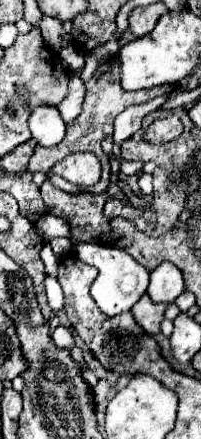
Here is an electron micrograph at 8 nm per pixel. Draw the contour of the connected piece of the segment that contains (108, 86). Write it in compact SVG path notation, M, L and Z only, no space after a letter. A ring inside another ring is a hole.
M108 59L106 63L102 63L102 65L96 69L94 77L86 83L86 99L84 99L84 105L82 105L82 113L78 115L78 119L76 119L72 125L68 125L66 137L62 139L62 143L60 143L60 145L54 145L54 147L48 147L48 149L44 149L44 147L38 145L36 151L34 151L34 155L32 155L32 159L30 159L30 163L28 163L28 171L32 171L32 173L34 173L34 171L48 173L50 167L52 167L56 161L64 159L66 155L72 155L72 153L78 153L78 151L90 151L90 153L94 153L94 155L100 159L100 163L102 163L102 177L100 177L100 181L98 181L96 185L92 185L92 193L102 193L102 191L106 191L106 187L108 187L108 183L110 183L110 181L108 181L108 177L110 177L110 161L108 161L106 153L102 151L102 139L108 137L108 135L112 135L112 131L114 131L114 117L116 117L118 113L122 113L126 107L130 107L130 105L146 103L146 101L154 99L154 97L166 95L166 93L170 93L170 91L174 91L174 89L176 89L176 85L164 85L164 87L152 87L152 89L148 89L148 91L128 93L128 91L124 91L124 89L120 87L120 63L116 63L114 59Z

